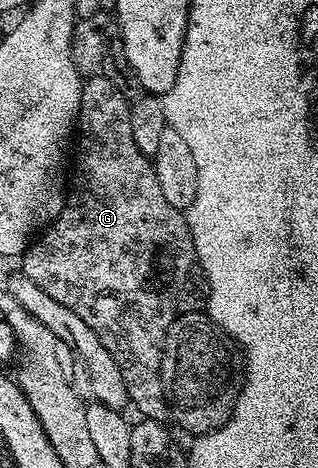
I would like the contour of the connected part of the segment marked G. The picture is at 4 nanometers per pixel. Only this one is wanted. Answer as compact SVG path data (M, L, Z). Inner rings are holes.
M98 74L88 77L82 83L81 108L77 111L75 125L75 152L77 148L81 157L77 160L77 173L74 176L72 173L71 176L72 188L65 197L65 209L30 243L20 257L19 263L21 263L20 271L27 278L31 278L31 282L35 282L35 286L39 286L39 290L43 290L48 296L55 298L55 302L63 302L63 306L67 306L67 310L79 314L79 318L83 318L83 322L87 322L87 326L91 326L91 330L95 330L99 342L103 342L103 346L107 346L107 351L111 353L111 358L115 358L115 366L119 366L119 374L123 374L123 382L127 386L129 395L129 404L132 407L137 407L144 419L165 422L171 416L171 409L161 381L161 351L165 349L165 331L169 329L175 317L183 315L184 312L199 312L206 307L207 277L201 265L200 255L195 250L193 230L186 213L182 209L171 206L171 202L167 202L167 198L163 198L163 190L159 190L159 178L157 171L153 168L152 159L143 155L139 146L135 146L135 134L131 134L131 122L129 121L130 107L131 100L123 96L122 91L111 82L110 78Z

